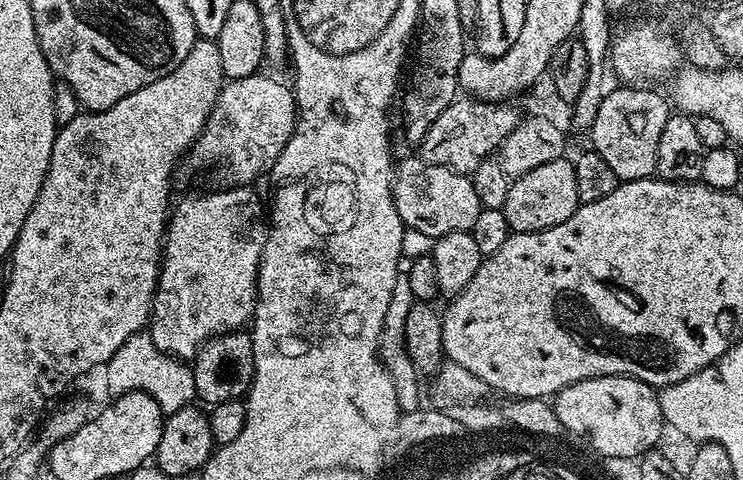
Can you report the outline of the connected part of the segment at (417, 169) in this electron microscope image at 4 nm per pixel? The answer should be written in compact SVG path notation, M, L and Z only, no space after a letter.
M412 154L397 163L392 178L392 193L405 229L421 231L433 237L451 232L471 232L481 210L471 179L446 166L434 166Z

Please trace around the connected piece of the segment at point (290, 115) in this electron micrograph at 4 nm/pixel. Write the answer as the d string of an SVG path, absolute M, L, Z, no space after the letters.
M257 74L228 80L224 88L218 94L218 102L214 102L214 110L210 110L210 118L202 130L202 134L196 139L186 156L186 164L194 171L200 172L203 168L212 168L215 164L221 164L228 175L227 183L232 186L248 186L260 175L267 173L276 164L278 154L286 146L286 142L292 137L292 131L296 125L296 98L287 83L275 80L272 76Z

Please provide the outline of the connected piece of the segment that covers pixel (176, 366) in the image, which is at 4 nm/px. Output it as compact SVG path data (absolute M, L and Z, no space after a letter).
M147 331L128 338L115 352L114 358L105 364L104 371L111 397L130 392L146 392L158 402L166 414L189 407L197 397L191 365L160 351L155 346L151 333Z

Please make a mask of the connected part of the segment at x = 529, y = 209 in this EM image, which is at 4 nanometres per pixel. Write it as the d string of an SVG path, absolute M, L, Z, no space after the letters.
M561 158L546 162L530 170L530 174L515 177L506 194L504 213L512 232L541 232L550 226L558 226L570 218L580 207L578 198L578 178L574 178L575 163L571 159Z

